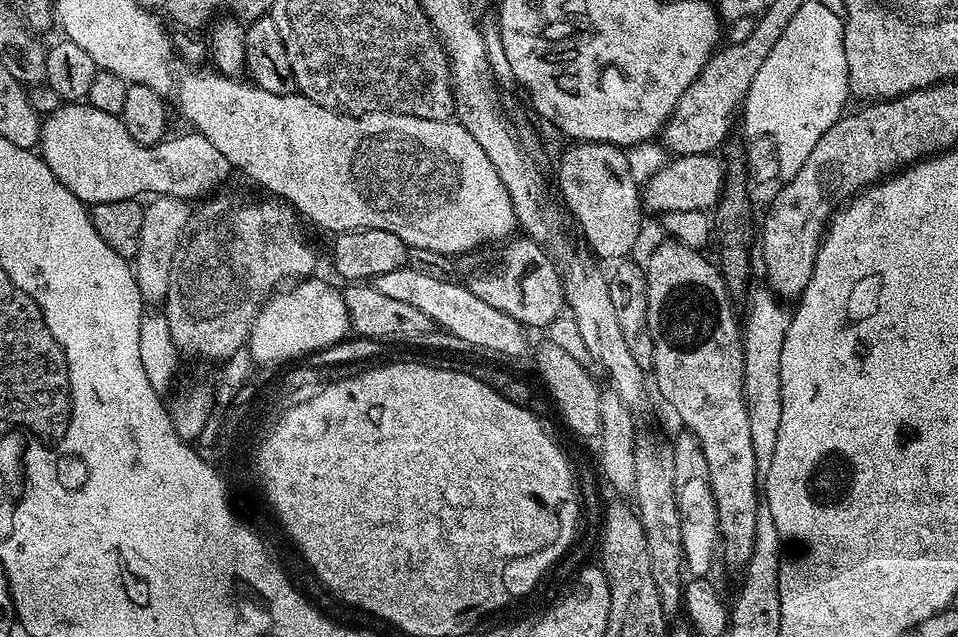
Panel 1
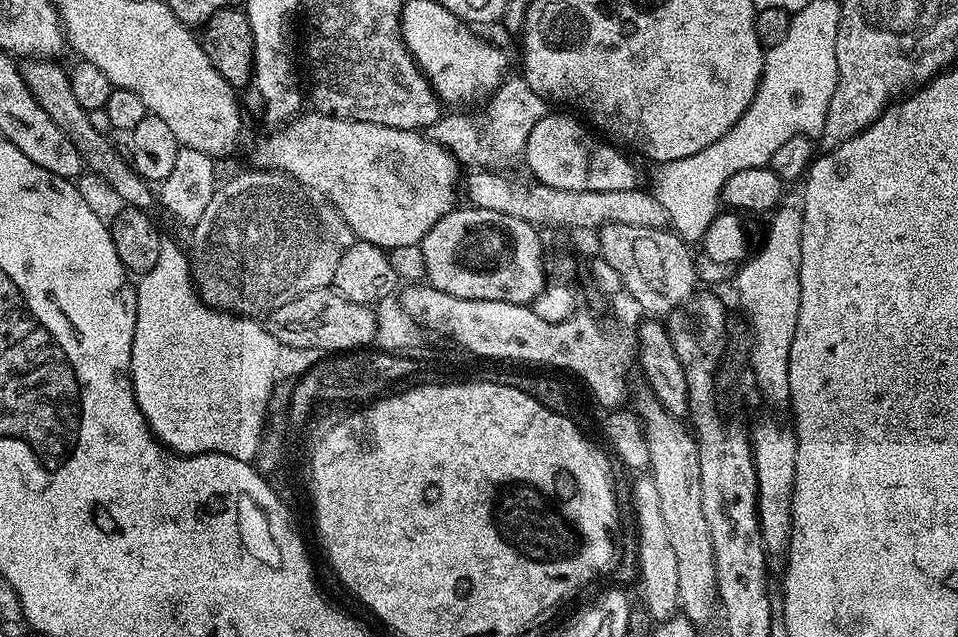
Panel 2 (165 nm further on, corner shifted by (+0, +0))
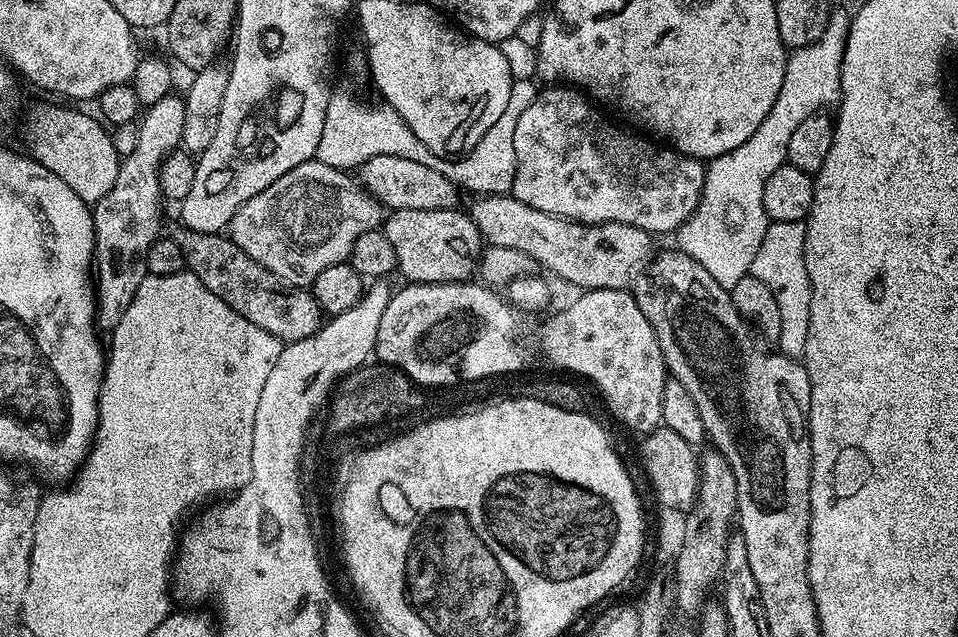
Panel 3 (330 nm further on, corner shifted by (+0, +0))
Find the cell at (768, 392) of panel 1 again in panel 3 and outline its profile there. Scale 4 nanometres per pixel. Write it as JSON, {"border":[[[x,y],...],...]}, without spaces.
{"border":[[[804,220],[794,222],[771,221],[766,230],[766,238],[762,238],[762,246],[758,246],[758,254],[754,254],[751,276],[760,282],[766,282],[770,294],[774,294],[774,302],[778,302],[778,314],[782,322],[778,326],[780,332],[779,351],[793,358],[803,357],[806,350],[806,338],[810,338],[810,274],[806,270],[804,257],[804,239],[806,223]]]}

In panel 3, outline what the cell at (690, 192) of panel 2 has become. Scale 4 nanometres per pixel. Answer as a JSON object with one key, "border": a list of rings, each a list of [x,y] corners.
{"border":[[[833,11],[820,37],[789,55],[782,90],[778,90],[770,114],[762,118],[762,126],[758,126],[742,146],[707,161],[698,206],[688,221],[676,229],[674,239],[680,243],[677,244],[679,251],[694,258],[714,282],[726,289],[732,289],[734,282],[750,275],[754,254],[758,254],[758,246],[762,246],[762,238],[766,238],[770,221],[764,205],[764,187],[770,174],[786,163],[790,136],[806,119],[827,109],[827,104],[835,105],[839,101],[840,71],[849,23],[847,11]]]}

